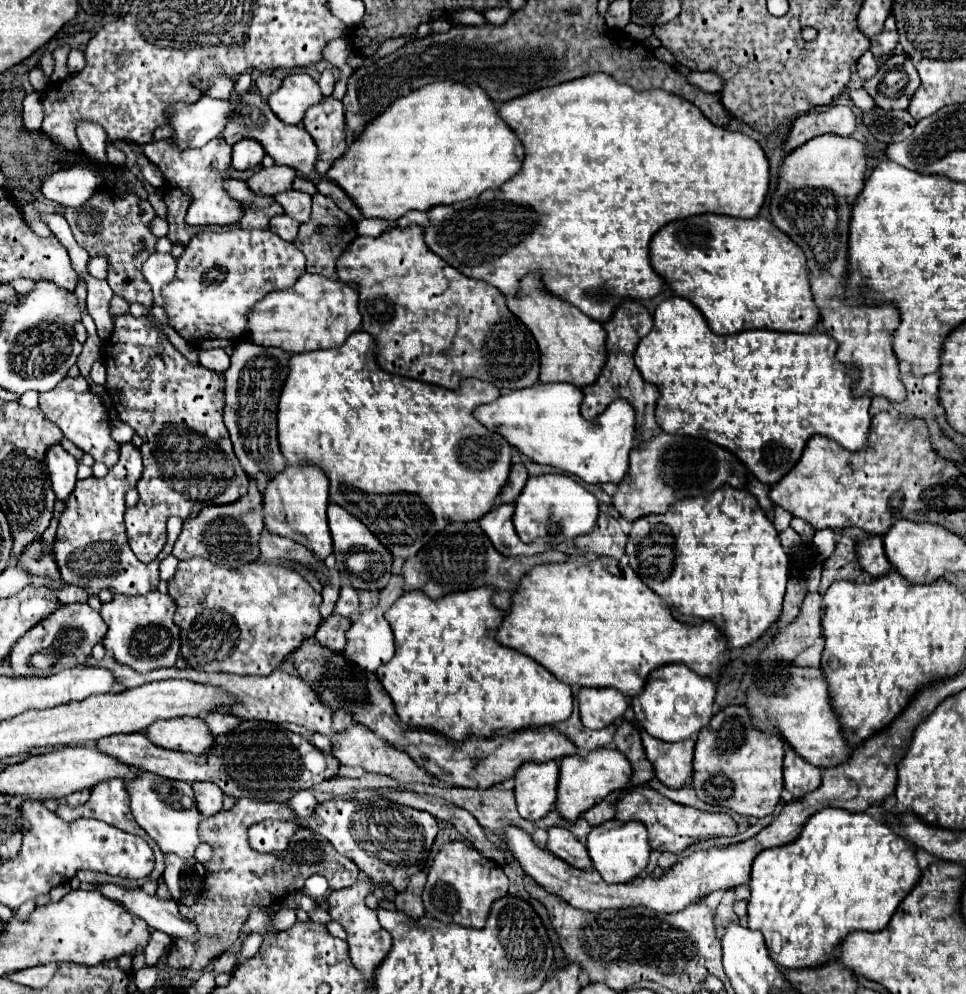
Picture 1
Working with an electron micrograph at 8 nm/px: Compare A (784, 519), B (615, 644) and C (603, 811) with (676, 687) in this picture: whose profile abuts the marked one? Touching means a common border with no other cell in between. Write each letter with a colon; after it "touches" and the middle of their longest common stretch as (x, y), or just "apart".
A: apart
B: touches (671, 663)
C: apart

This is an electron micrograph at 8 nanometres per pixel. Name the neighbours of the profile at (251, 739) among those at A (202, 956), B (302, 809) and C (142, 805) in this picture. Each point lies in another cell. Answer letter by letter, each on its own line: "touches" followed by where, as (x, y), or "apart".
A: touches (262, 800)
B: touches (297, 792)
C: touches (166, 777)

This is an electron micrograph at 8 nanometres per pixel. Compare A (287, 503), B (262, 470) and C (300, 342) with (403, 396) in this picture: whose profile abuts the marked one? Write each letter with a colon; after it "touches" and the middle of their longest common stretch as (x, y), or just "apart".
A: touches (320, 470)
B: touches (277, 411)
C: touches (328, 348)

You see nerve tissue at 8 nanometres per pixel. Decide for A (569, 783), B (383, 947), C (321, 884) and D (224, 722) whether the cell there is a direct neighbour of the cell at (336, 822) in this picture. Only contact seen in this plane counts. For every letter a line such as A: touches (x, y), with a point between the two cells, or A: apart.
A: apart
B: touches (383, 883)
C: apart
D: apart

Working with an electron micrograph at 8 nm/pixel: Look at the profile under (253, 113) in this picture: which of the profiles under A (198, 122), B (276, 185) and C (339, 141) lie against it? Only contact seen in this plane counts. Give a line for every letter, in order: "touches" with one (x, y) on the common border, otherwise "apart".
A: touches (228, 118)
B: touches (286, 165)
C: touches (314, 142)

